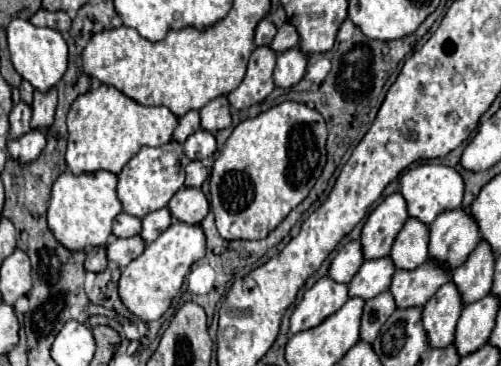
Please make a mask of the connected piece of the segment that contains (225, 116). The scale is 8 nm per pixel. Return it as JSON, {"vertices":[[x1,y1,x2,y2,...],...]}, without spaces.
{"vertices":[[219,96,211,102,207,102,201,110,201,128,207,132,219,132,227,126,231,126,231,112,229,112,229,102,227,96]]}

